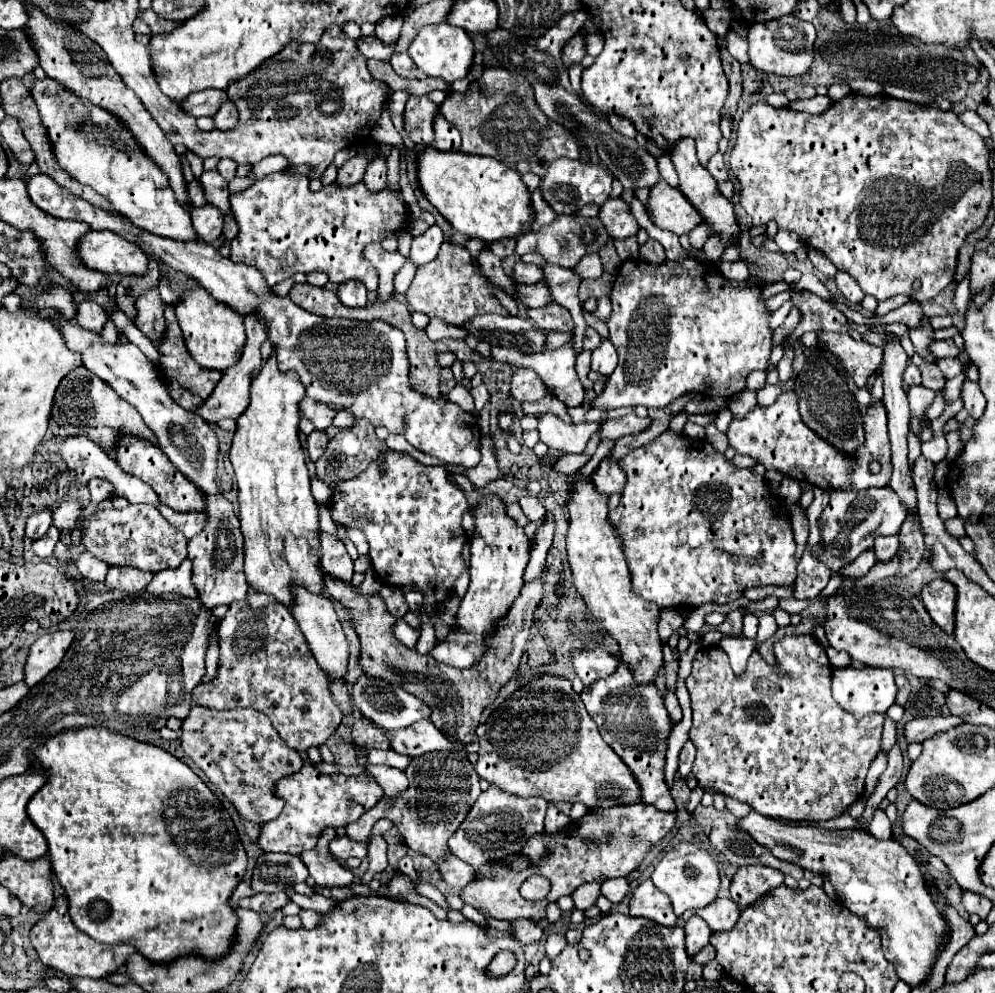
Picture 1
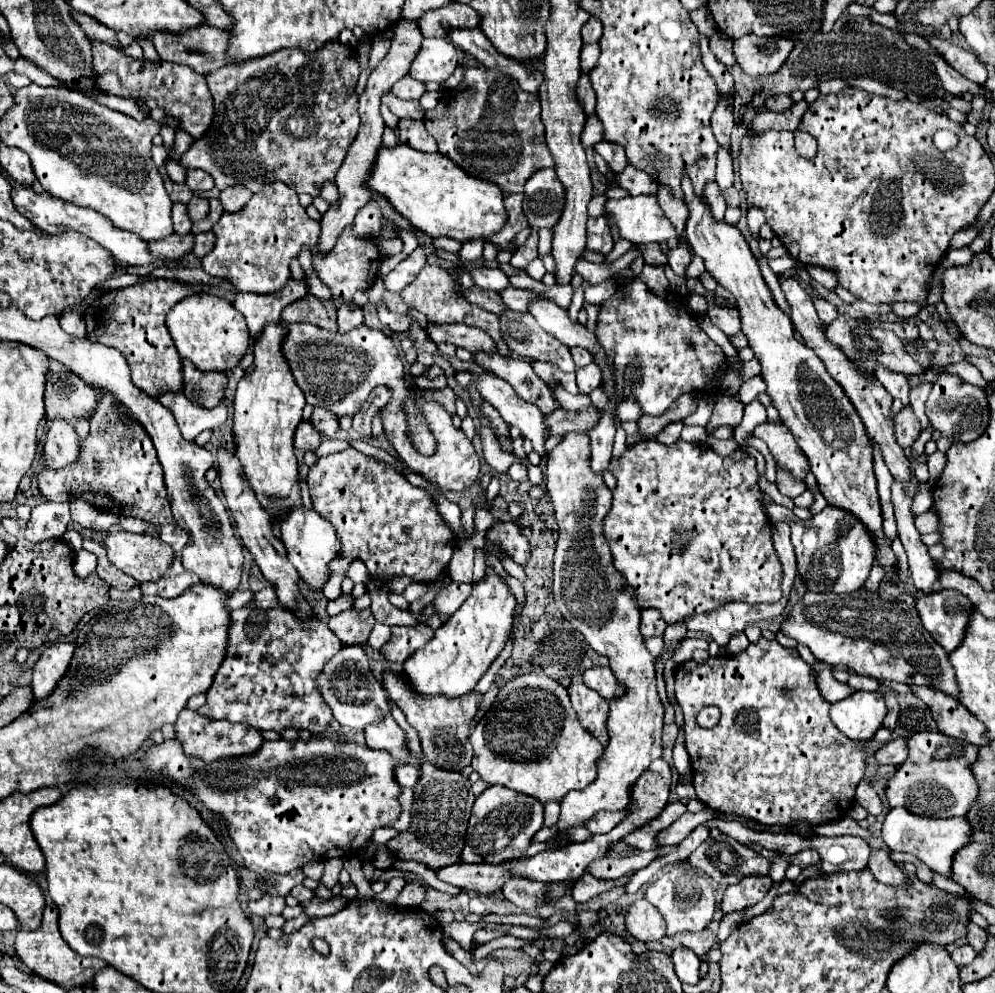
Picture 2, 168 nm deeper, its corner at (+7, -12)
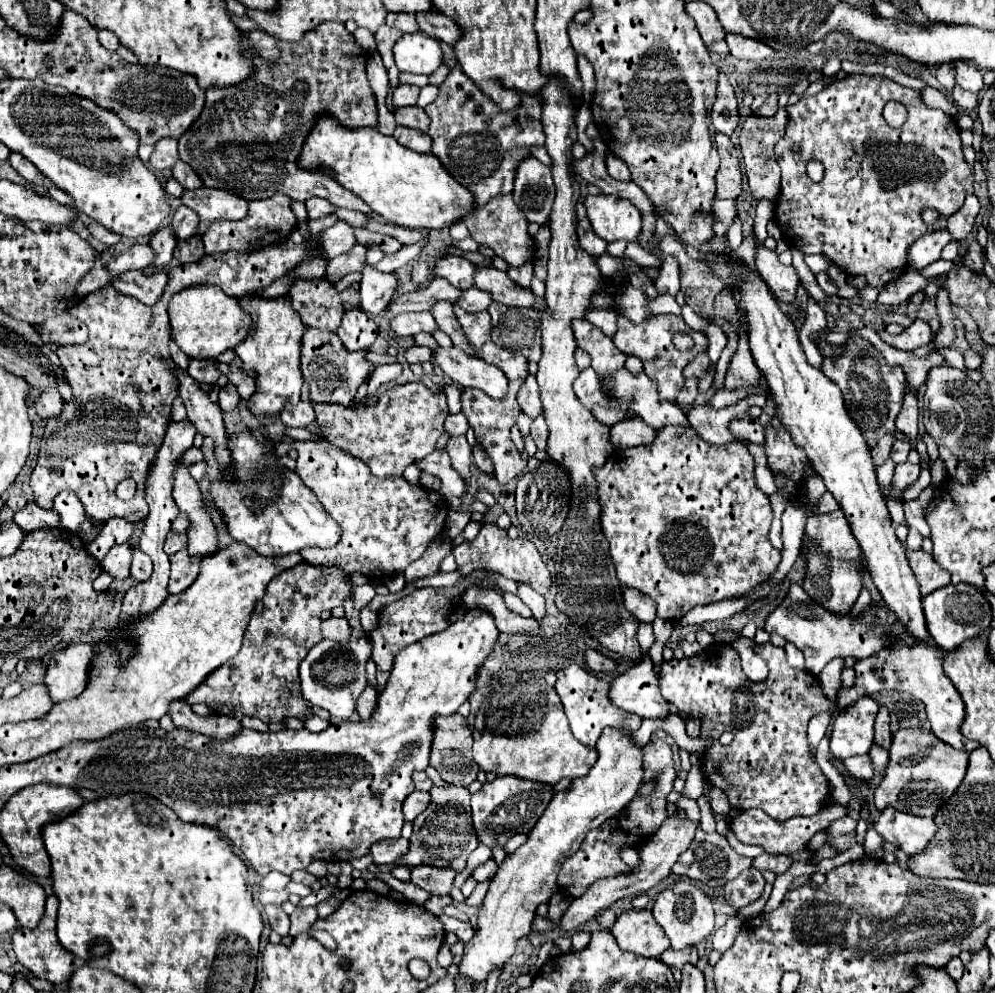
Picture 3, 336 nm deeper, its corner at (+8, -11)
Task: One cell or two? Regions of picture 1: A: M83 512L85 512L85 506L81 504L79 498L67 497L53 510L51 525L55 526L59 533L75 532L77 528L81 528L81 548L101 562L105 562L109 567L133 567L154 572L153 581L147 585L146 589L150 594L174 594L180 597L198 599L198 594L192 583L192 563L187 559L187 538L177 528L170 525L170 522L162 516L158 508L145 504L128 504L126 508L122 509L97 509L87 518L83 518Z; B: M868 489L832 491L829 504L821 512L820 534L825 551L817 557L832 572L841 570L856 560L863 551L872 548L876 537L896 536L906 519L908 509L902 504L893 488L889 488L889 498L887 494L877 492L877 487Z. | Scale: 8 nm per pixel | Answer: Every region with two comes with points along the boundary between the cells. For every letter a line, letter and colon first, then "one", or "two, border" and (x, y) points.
A: two, border (186, 559), (174, 567), (163, 568), (154, 573)
B: one

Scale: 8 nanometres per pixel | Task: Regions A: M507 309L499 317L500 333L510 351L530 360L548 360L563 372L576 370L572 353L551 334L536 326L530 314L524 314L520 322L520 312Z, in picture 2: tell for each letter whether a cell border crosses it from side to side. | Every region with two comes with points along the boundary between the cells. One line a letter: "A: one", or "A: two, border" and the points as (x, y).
A: one

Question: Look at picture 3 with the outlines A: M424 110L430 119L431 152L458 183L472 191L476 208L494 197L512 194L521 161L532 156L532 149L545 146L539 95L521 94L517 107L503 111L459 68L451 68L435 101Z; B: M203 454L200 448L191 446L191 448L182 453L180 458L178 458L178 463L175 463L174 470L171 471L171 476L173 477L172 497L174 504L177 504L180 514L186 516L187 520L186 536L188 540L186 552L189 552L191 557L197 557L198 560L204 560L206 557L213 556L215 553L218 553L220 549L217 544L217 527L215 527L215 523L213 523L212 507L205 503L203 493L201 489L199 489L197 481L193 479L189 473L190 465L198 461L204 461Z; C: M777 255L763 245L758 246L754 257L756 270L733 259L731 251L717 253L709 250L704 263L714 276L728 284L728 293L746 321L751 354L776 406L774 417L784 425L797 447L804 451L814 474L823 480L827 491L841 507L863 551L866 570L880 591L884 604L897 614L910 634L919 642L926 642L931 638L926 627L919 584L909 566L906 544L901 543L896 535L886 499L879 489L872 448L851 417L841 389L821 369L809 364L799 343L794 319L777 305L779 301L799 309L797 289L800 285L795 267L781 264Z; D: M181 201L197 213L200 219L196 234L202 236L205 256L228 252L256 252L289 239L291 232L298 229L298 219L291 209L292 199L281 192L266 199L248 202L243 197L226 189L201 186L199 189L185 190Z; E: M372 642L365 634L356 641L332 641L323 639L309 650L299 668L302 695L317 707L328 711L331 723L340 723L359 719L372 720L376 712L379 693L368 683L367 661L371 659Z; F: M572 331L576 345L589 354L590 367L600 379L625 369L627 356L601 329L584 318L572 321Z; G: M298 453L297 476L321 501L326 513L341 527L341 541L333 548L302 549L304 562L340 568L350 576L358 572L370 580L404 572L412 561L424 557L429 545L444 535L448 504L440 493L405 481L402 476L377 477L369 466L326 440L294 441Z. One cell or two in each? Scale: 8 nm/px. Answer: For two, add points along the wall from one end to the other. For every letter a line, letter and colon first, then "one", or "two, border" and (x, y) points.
A: one
B: one
C: two, border (756, 269), (767, 285), (778, 300)
D: two, border (248, 202), (247, 213), (243, 218), (215, 220), (201, 235)
E: two, border (369, 686), (356, 701), (356, 716)
F: one
G: one

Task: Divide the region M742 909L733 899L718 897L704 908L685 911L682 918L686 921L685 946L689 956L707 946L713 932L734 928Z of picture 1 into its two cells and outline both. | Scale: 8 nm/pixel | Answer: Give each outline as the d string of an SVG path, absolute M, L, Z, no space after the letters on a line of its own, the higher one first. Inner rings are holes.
M718 897L704 908L685 911L682 918L686 921L692 915L698 915L702 921L707 922L712 932L726 931L735 927L742 909L733 899Z
M692 915L685 923L685 946L692 957L696 952L699 952L703 947L710 943L712 930L709 929L707 922L702 921L698 915Z

